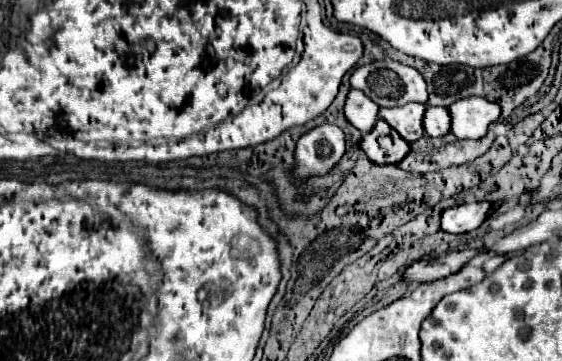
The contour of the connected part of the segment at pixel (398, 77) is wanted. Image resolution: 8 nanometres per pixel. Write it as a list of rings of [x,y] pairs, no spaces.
[[[389,58],[357,68],[351,74],[351,88],[363,90],[377,106],[391,108],[391,106],[403,106],[407,102],[421,102],[421,104],[427,102],[427,88],[425,88],[423,76],[415,68],[395,62],[395,60],[389,60]]]

